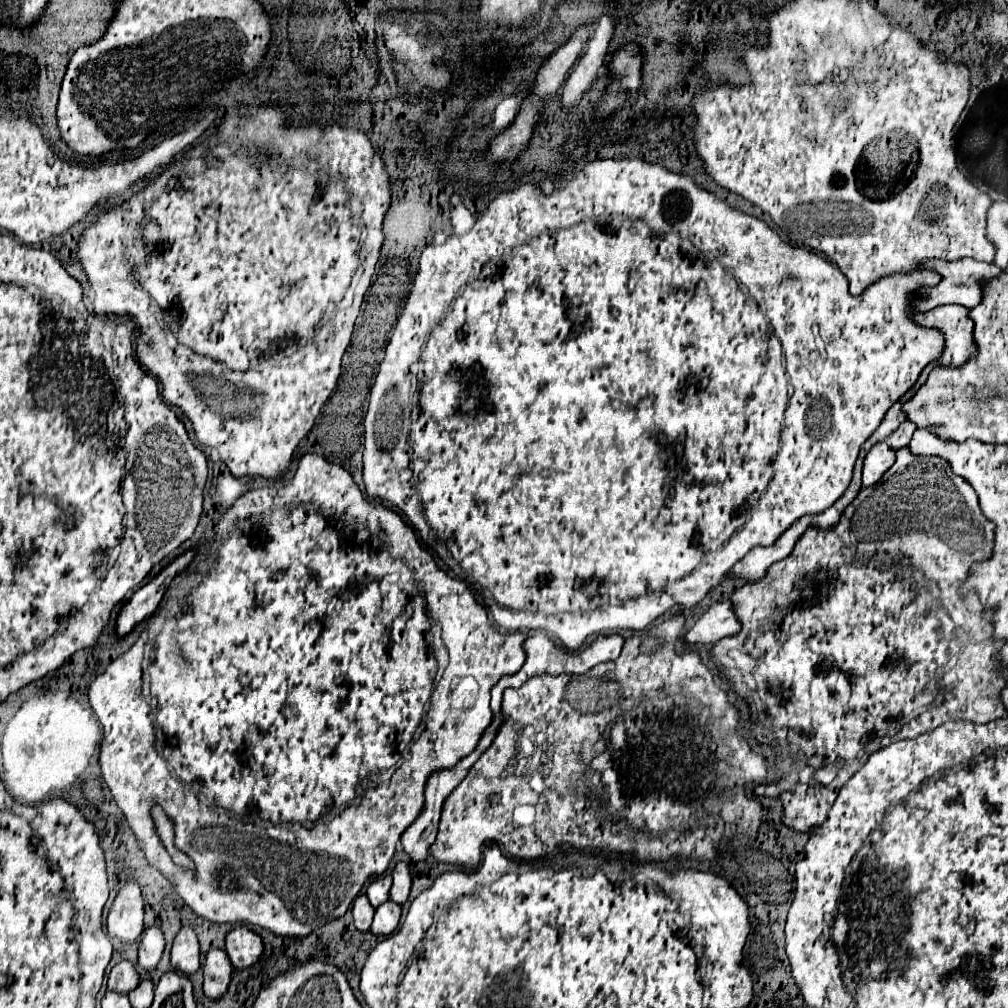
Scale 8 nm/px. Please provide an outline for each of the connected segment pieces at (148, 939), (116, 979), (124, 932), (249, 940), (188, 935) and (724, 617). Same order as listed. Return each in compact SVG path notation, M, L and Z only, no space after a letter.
M152 926L144 932L140 938L140 948L138 948L138 966L144 968L146 972L156 970L160 958L164 952L164 934Z
M120 962L112 968L112 972L108 974L108 990L110 992L120 992L120 994L128 994L132 992L140 982L140 976L136 972L136 968L130 962Z
M128 880L126 886L118 892L108 914L108 934L122 942L136 942L144 930L142 918L144 908L140 888L136 882Z
M246 926L234 928L226 936L226 952L230 956L230 962L234 968L250 968L256 964L264 952L264 942L262 938L248 930Z
M182 928L170 950L172 968L184 976L194 974L200 968L200 948L198 938L192 928Z
M730 600L714 604L702 614L702 618L686 632L688 644L716 644L726 636L734 636L742 630L740 618L736 616L734 604Z

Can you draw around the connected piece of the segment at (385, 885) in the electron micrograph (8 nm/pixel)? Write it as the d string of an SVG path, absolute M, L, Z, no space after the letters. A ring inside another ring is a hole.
M384 874L384 876L376 878L376 880L368 886L366 894L368 894L368 900L370 900L370 904L372 904L374 908L376 908L376 906L380 906L382 902L386 902L386 900L388 900L390 886L392 886L392 876L390 876L390 874Z

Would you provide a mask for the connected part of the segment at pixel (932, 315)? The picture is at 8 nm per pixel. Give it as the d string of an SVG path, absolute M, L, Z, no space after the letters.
M956 304L938 306L922 314L918 320L922 320L922 324L934 324L934 328L942 328L946 336L946 352L936 362L936 366L960 368L978 354L978 344L974 340L974 322L968 308Z

